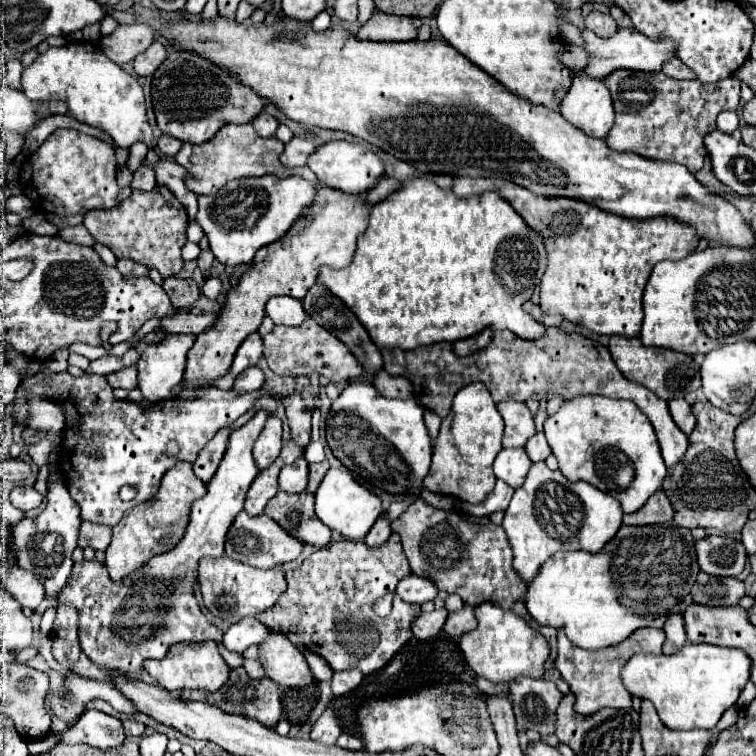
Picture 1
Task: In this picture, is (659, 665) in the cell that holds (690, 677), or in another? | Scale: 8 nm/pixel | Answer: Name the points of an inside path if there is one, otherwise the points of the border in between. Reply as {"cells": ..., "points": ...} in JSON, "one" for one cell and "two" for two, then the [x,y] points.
{"cells":"one","points":[[675,674]]}

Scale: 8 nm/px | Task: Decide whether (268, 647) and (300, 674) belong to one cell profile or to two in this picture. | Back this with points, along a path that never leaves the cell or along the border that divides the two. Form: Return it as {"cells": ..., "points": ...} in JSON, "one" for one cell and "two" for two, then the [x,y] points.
{"cells":"one","points":[[280,666]]}

